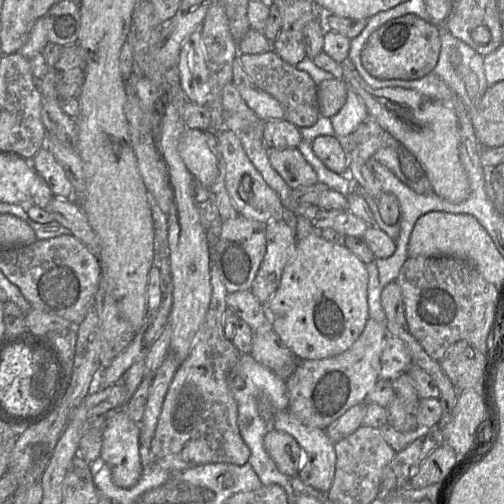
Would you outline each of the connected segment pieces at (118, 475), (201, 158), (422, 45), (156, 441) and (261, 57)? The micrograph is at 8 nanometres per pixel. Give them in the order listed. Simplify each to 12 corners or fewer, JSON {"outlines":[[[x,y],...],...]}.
{"outlines":[[[124,409],[107,412],[100,459],[116,486],[143,471],[140,426]],[[185,129],[178,151],[196,184],[210,188],[217,158],[206,131]],[[414,14],[368,39],[362,64],[380,80],[434,71],[441,30]],[[211,299],[166,393],[150,449],[168,471],[242,466],[229,388],[241,353]],[[275,51],[238,54],[297,127],[320,117],[317,85]]]}

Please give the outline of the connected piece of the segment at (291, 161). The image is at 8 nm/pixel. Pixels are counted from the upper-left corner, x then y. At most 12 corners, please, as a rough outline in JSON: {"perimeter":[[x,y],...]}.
{"perimeter":[[270,148],[273,169],[291,189],[318,182],[297,148]]}

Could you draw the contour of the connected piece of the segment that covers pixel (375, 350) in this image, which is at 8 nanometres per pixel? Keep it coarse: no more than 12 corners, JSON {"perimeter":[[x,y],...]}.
{"perimeter":[[368,318],[341,354],[299,360],[288,410],[326,429],[367,402],[386,325]]}

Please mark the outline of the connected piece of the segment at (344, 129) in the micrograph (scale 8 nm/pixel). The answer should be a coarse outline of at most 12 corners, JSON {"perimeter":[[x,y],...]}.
{"perimeter":[[352,87],[342,109],[331,117],[335,136],[344,142],[369,116]]}

